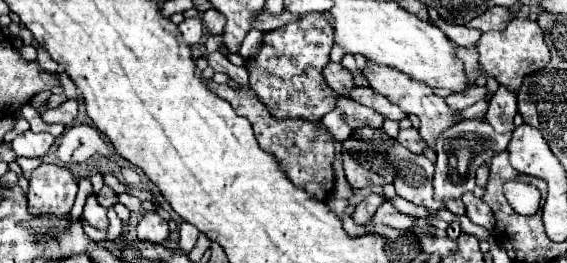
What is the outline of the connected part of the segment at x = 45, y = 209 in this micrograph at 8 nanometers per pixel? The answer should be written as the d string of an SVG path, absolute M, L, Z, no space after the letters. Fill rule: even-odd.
M40 164L30 178L28 208L32 216L66 216L78 192L72 172L56 164Z

